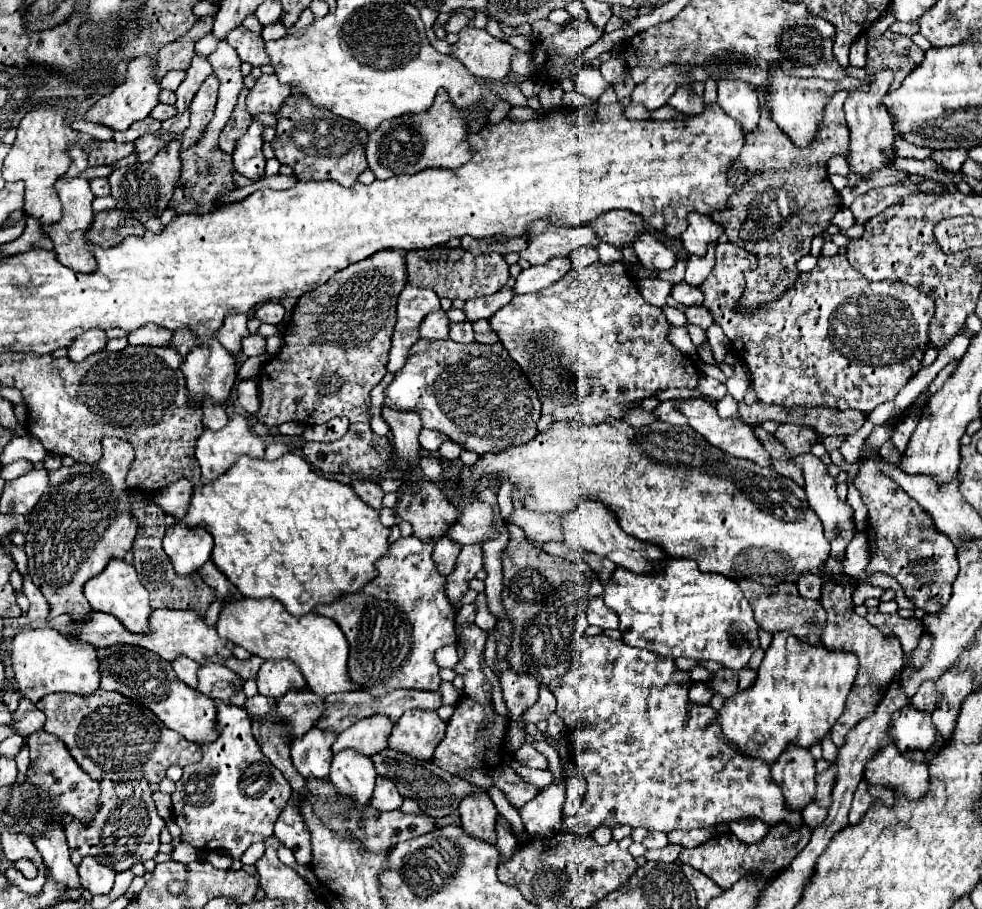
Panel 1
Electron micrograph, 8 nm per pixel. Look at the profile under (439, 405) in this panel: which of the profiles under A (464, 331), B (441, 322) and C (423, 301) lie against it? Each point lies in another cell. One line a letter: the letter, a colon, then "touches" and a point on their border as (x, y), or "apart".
A: touches (460, 342)
B: touches (434, 339)
C: touches (407, 355)

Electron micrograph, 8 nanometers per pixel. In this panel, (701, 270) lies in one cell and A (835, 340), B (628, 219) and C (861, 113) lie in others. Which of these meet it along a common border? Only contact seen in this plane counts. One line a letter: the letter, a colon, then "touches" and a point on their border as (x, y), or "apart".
A: touches (713, 265)
B: apart
C: apart

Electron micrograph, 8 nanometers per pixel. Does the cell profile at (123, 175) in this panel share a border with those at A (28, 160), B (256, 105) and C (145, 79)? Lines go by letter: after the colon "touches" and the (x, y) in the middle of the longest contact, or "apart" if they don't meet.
A: apart
B: apart
C: apart

